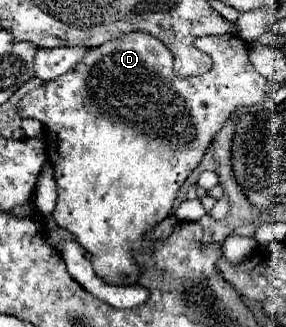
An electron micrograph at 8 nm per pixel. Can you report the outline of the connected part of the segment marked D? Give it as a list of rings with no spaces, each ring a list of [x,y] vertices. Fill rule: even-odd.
[[[134,31],[128,35],[120,35],[114,37],[110,41],[106,41],[100,47],[90,49],[84,59],[72,69],[68,71],[64,77],[54,79],[50,83],[40,85],[38,89],[26,93],[18,105],[18,113],[22,119],[38,119],[44,125],[44,143],[46,143],[46,153],[48,153],[48,163],[54,167],[54,179],[56,179],[56,189],[58,189],[58,199],[56,199],[56,207],[52,211],[52,217],[56,221],[58,227],[68,229],[70,233],[76,235],[76,241],[86,247],[94,257],[92,257],[92,265],[96,275],[100,275],[106,283],[110,285],[134,285],[138,281],[138,265],[132,259],[132,251],[136,249],[150,249],[152,241],[144,241],[144,233],[150,231],[158,221],[162,221],[164,217],[170,215],[172,205],[174,205],[174,197],[180,189],[180,185],[186,181],[186,177],[192,173],[192,169],[196,169],[202,161],[204,151],[210,147],[214,135],[222,129],[224,121],[228,119],[228,115],[244,105],[254,105],[260,103],[268,97],[268,79],[262,77],[250,63],[250,47],[246,41],[242,41],[240,37],[232,37],[232,35],[210,35],[210,37],[198,37],[194,41],[196,49],[200,49],[202,53],[208,53],[212,57],[213,66],[210,71],[198,75],[198,77],[188,77],[188,79],[178,79],[174,73],[174,57],[168,51],[168,47],[164,47],[164,43],[160,43],[160,39],[142,33],[142,31]]]

